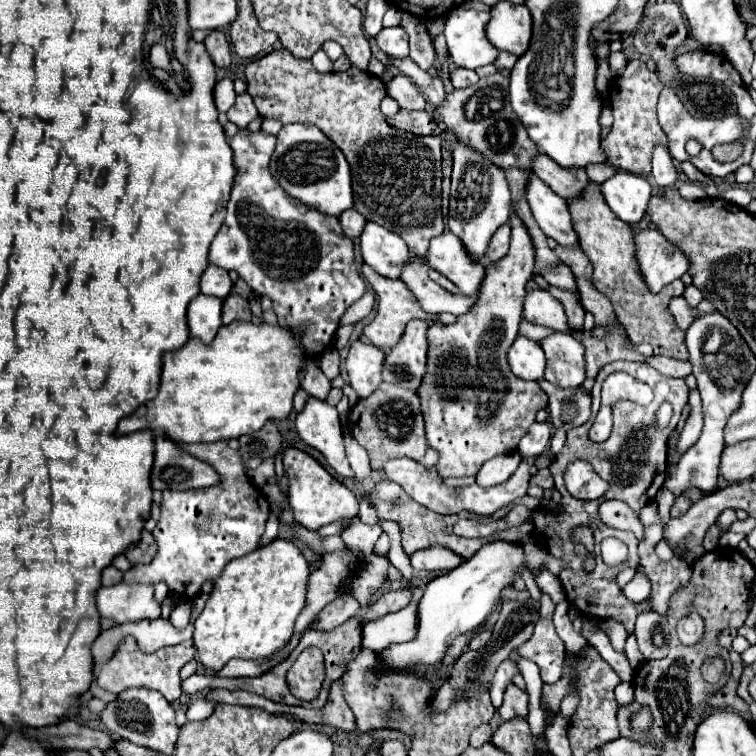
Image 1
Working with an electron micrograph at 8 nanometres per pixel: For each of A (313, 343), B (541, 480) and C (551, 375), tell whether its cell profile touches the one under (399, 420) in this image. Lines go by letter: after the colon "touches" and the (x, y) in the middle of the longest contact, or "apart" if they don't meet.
A: apart
B: apart
C: apart

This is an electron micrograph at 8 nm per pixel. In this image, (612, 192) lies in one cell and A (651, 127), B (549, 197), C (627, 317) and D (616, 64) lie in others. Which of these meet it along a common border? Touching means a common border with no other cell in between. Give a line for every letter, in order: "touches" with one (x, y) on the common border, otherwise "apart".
A: touches (633, 173)
B: apart
C: touches (611, 209)
D: apart

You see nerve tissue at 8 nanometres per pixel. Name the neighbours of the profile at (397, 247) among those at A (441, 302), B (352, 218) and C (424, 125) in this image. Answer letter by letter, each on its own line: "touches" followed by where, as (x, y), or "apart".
A: touches (404, 266)
B: touches (363, 229)
C: apart

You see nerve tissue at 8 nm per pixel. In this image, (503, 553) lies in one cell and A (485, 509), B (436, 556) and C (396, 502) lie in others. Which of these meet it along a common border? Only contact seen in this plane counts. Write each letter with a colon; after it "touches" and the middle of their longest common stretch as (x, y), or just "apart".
A: apart
B: touches (451, 569)
C: touches (494, 541)

